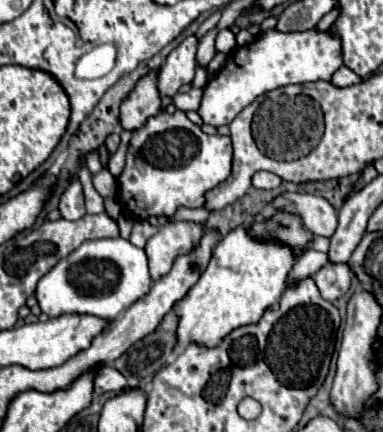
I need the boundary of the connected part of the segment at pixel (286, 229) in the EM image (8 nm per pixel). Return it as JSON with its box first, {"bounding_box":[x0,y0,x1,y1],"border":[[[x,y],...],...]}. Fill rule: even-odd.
{"bounding_box":[252,212,312,254],"border":[[[276,212],[264,222],[260,222],[260,216],[256,216],[252,222],[252,232],[258,238],[278,238],[280,242],[292,246],[298,254],[306,242],[312,240],[312,234],[304,228],[302,220],[286,212]]]}

